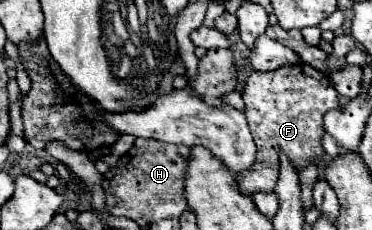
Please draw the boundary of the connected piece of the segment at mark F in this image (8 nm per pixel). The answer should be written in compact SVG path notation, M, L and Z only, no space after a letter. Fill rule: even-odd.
M307 63L289 65L283 69L253 73L247 79L243 99L247 105L245 117L253 133L255 145L259 147L259 161L251 173L235 177L243 195L253 197L255 193L271 193L279 179L279 153L285 153L291 165L301 173L309 165L325 165L323 139L323 115L333 109L341 109L339 93L333 87L329 75L309 67Z

